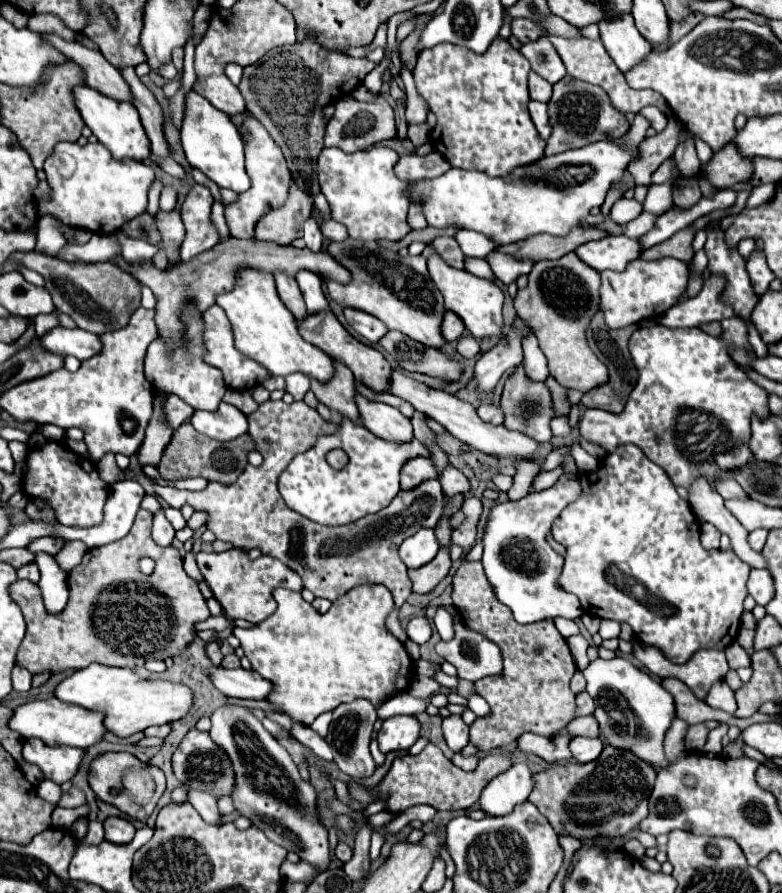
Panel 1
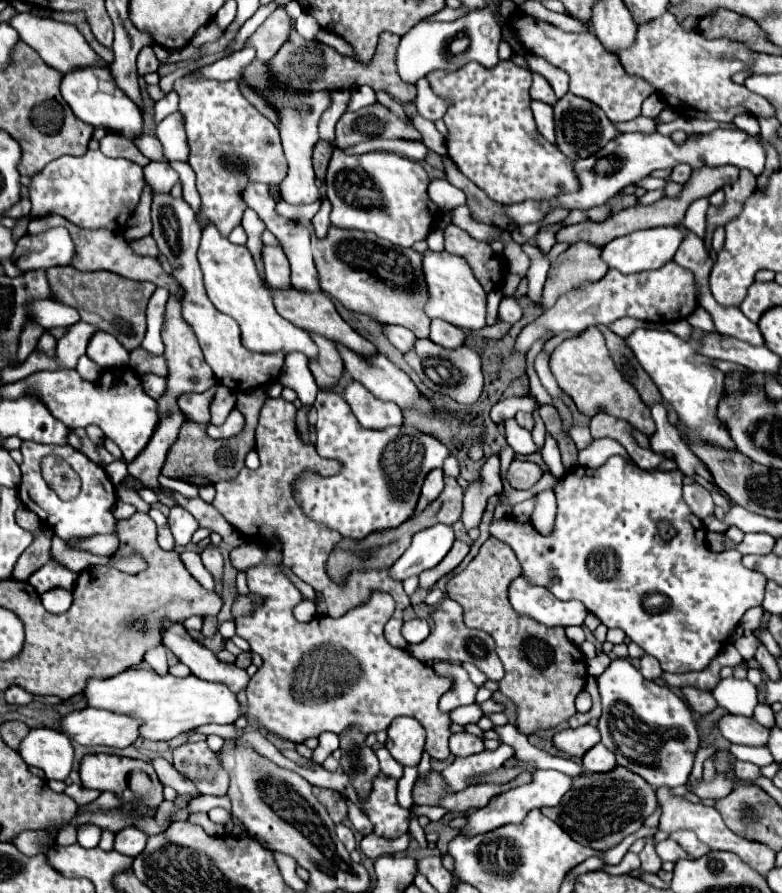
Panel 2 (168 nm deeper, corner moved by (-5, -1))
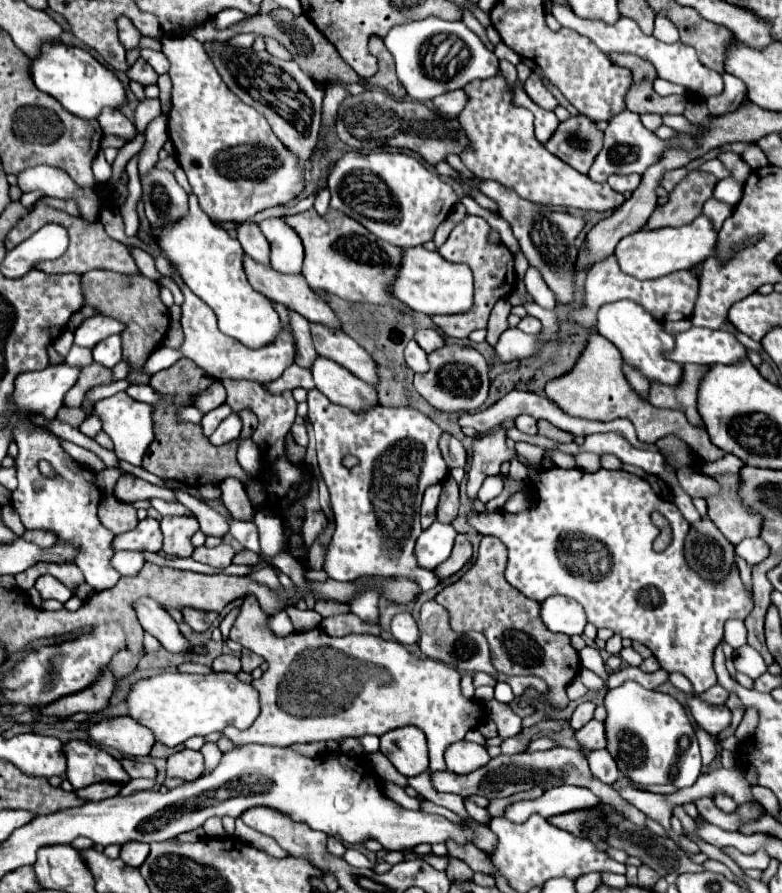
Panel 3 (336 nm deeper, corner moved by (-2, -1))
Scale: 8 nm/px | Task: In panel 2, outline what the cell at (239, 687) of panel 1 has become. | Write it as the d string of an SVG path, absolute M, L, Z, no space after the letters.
M164 625L164 645L202 681L222 683L232 693L244 691L250 681L244 669L222 663L210 649L194 641L182 625Z

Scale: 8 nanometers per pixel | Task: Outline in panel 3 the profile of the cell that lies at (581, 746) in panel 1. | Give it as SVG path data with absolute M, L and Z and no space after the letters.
M607 749L591 751L591 753L587 755L587 759L589 759L589 767L591 767L593 775L595 775L597 779L601 779L603 783L613 785L613 783L619 779L619 769L617 769L617 765L615 765L615 761L613 761L613 757L609 755Z

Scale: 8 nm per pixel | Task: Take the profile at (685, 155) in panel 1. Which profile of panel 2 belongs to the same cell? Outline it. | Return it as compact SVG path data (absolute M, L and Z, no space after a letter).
M676 165L676 167L672 169L670 179L684 185L684 183L690 179L690 175L692 175L692 167L690 167L690 165Z

